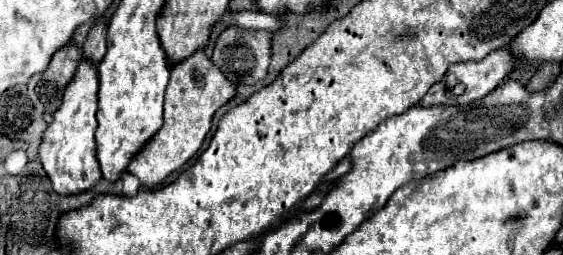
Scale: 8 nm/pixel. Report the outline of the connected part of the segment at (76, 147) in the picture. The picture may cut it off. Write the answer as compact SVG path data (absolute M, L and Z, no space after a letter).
M80 61L78 71L72 83L64 91L64 99L60 109L54 113L52 123L44 131L44 139L40 143L40 161L46 177L52 181L52 187L58 195L78 195L82 191L90 191L100 181L100 167L96 163L96 71L86 67L88 63Z

